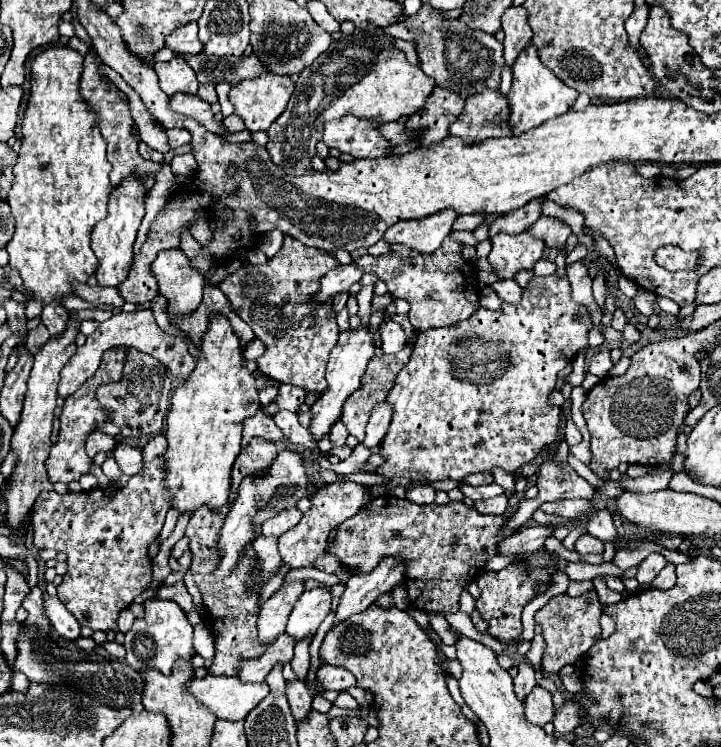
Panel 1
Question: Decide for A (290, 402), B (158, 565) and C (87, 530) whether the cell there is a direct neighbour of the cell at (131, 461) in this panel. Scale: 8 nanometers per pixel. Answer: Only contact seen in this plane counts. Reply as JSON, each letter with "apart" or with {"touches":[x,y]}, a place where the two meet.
{"A":"apart","B":"apart","C":{"touches":[142,463]}}

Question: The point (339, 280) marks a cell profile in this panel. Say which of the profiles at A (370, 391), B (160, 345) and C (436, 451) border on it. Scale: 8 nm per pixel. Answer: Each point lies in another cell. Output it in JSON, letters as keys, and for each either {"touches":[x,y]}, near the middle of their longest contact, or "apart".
{"A":"apart","B":"apart","C":"apart"}

